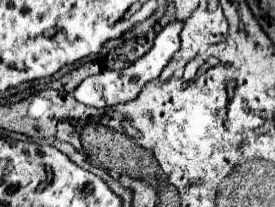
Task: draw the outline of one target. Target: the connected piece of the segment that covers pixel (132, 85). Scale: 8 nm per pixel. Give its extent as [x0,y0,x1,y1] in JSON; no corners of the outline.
[73,20,183,108]

